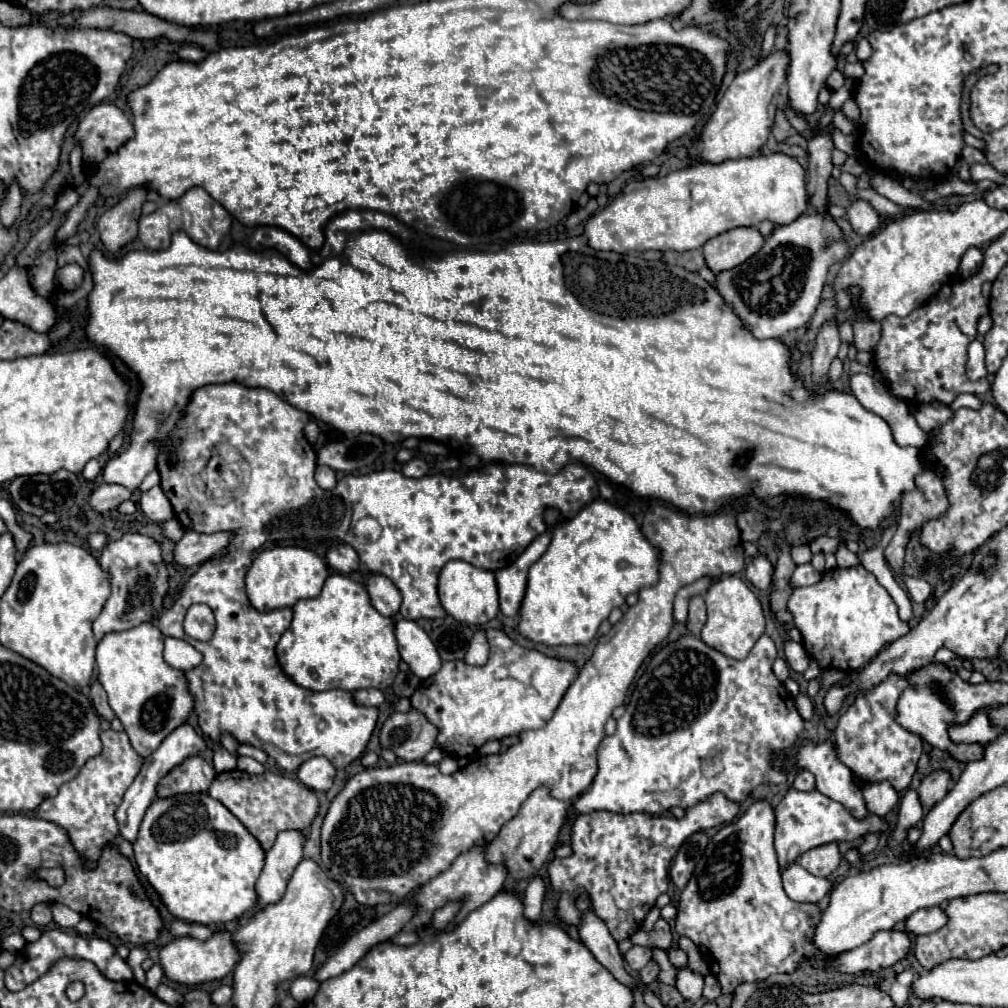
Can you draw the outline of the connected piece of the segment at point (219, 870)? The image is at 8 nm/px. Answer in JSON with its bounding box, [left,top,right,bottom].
[133,794,265,926]

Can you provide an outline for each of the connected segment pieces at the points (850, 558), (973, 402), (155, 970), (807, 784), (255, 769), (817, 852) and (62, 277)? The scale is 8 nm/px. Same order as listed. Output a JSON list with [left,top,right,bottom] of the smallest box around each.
[[835,544,859,568],[949,394,983,410],[145,964,163,992],[793,772,815,792],[237,756,265,774],[797,842,841,876],[55,264,83,292]]

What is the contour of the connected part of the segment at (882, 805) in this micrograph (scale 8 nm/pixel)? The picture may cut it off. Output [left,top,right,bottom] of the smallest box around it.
[863,782,899,818]

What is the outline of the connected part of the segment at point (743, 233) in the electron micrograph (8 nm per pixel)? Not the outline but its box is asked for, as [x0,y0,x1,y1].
[703,226,765,274]

